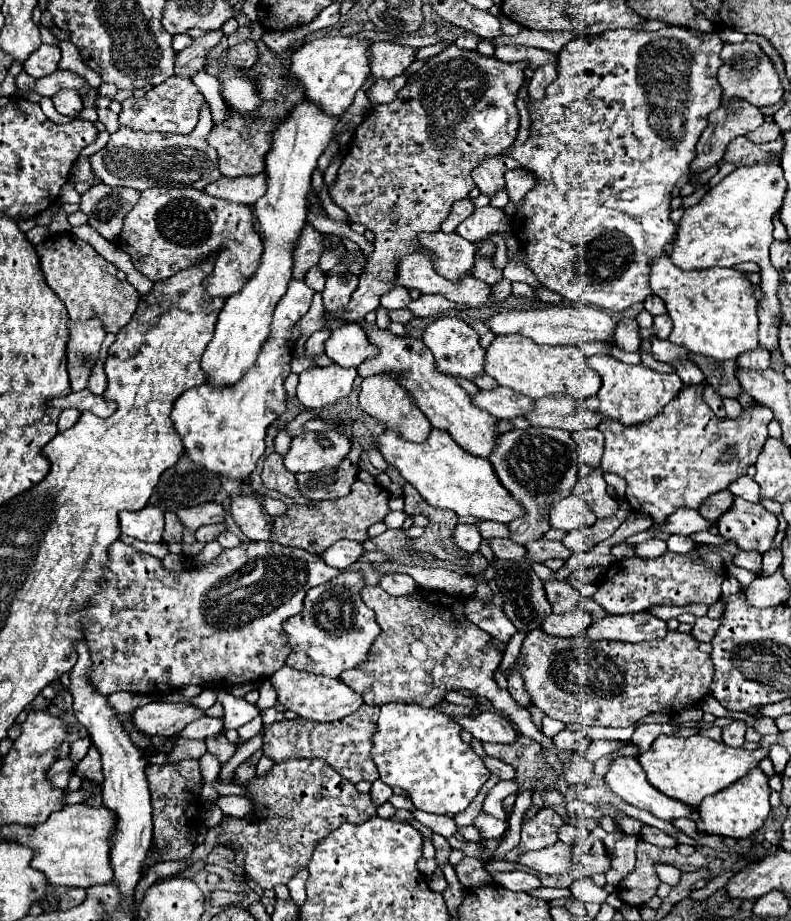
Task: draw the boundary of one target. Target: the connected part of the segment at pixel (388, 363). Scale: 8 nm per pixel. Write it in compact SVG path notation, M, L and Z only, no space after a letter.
M361 323L361 327L367 331L371 343L375 343L379 347L379 355L371 361L365 361L357 371L361 377L369 377L375 373L381 373L381 369L399 369L403 371L403 385L409 389L409 393L413 395L415 403L421 407L421 411L425 413L425 417L431 421L433 427L437 429L447 429L449 435L453 437L453 441L465 449L467 453L475 455L475 457L485 457L489 459L489 455L495 449L497 437L499 433L497 429L497 417L489 415L485 409L473 407L471 397L465 393L465 389L457 383L457 379L441 375L435 371L435 363L433 363L433 355L431 351L425 347L425 343L421 339L413 339L413 337L397 337L391 331L381 331L377 327L369 327L365 323Z

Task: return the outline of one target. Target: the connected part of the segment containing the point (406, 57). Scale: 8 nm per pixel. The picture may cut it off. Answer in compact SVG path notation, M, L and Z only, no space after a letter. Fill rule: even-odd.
M373 43L371 47L371 75L373 79L393 79L405 73L415 61L415 47L399 43Z

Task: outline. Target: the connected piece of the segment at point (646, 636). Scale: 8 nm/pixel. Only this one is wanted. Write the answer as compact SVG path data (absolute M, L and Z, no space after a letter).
M649 611L629 615L607 615L587 629L589 639L615 639L627 643L653 641L667 635L667 623Z

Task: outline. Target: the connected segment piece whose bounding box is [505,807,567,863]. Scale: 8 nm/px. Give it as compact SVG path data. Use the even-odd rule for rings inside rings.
M543 807L527 825L523 825L519 845L505 855L505 861L517 863L519 855L523 855L525 851L535 851L555 845L559 841L557 831L565 823L567 821L553 807Z

